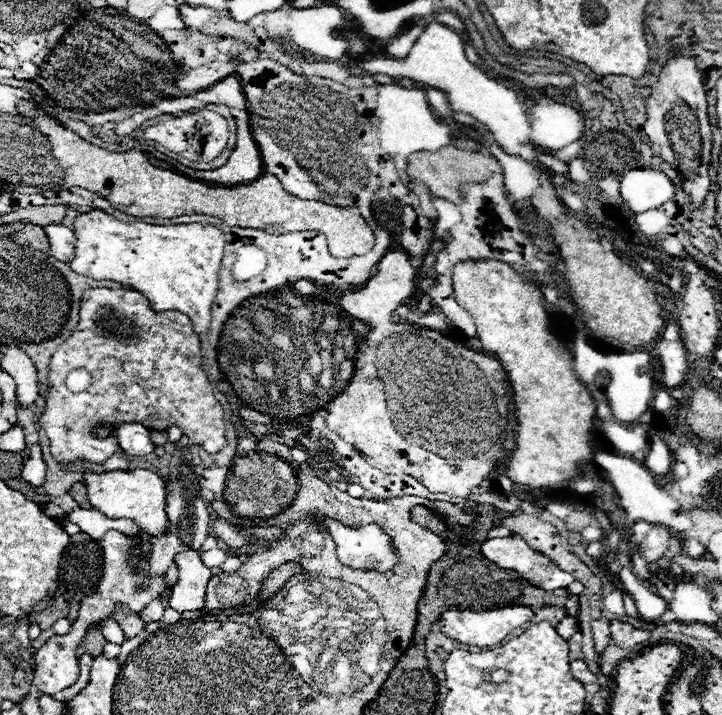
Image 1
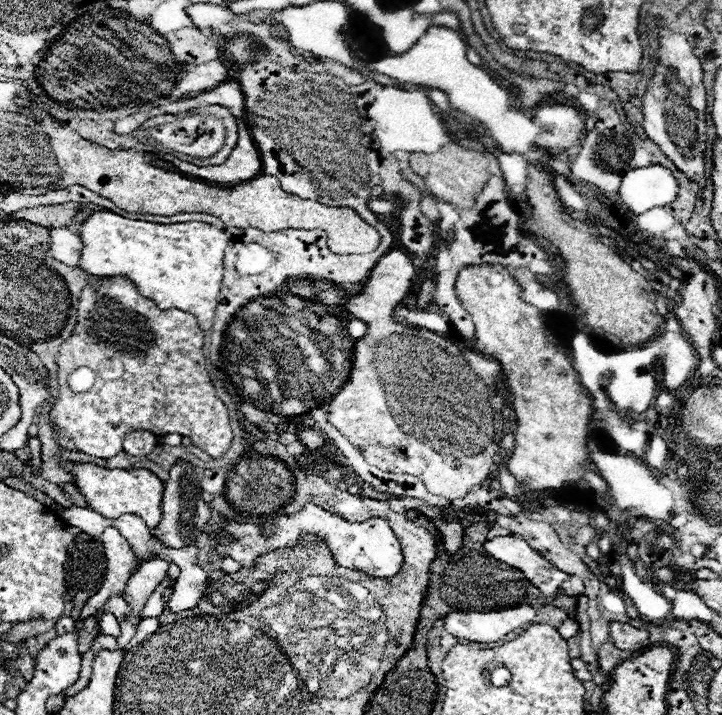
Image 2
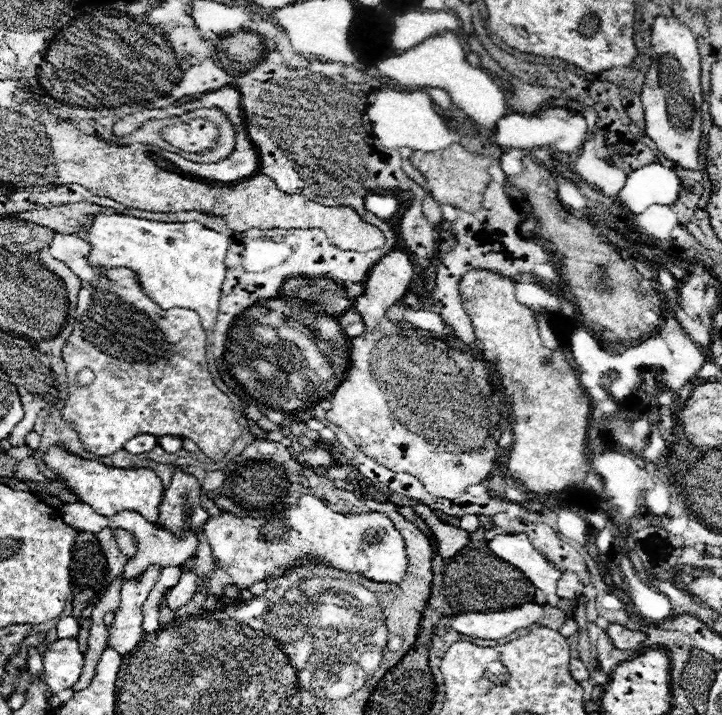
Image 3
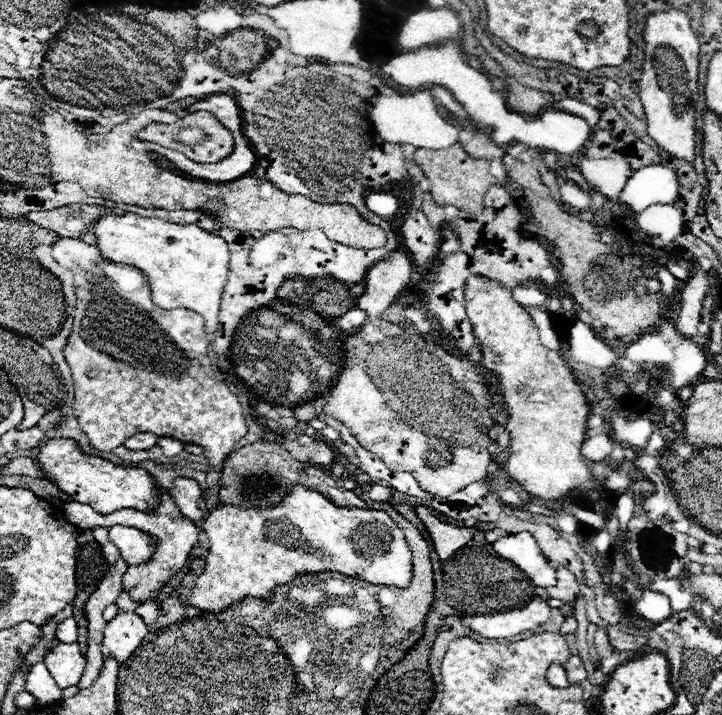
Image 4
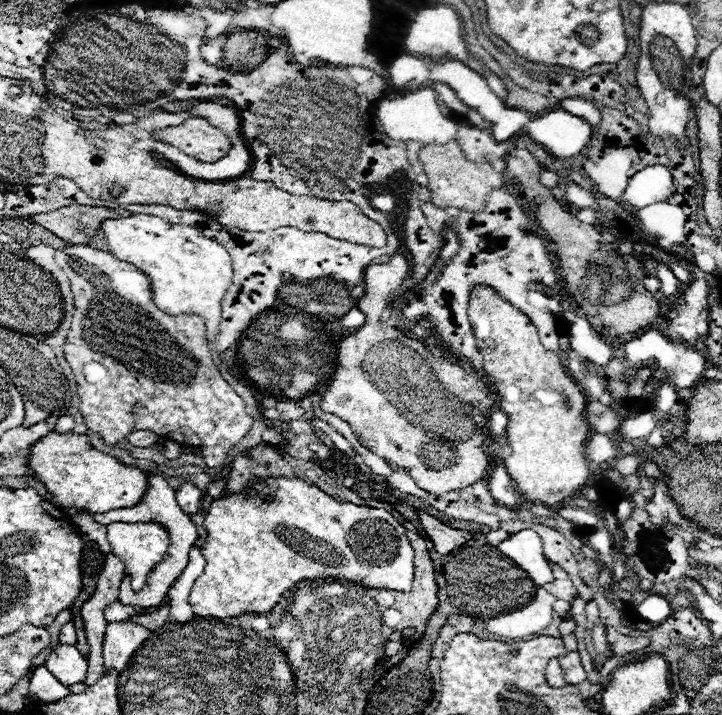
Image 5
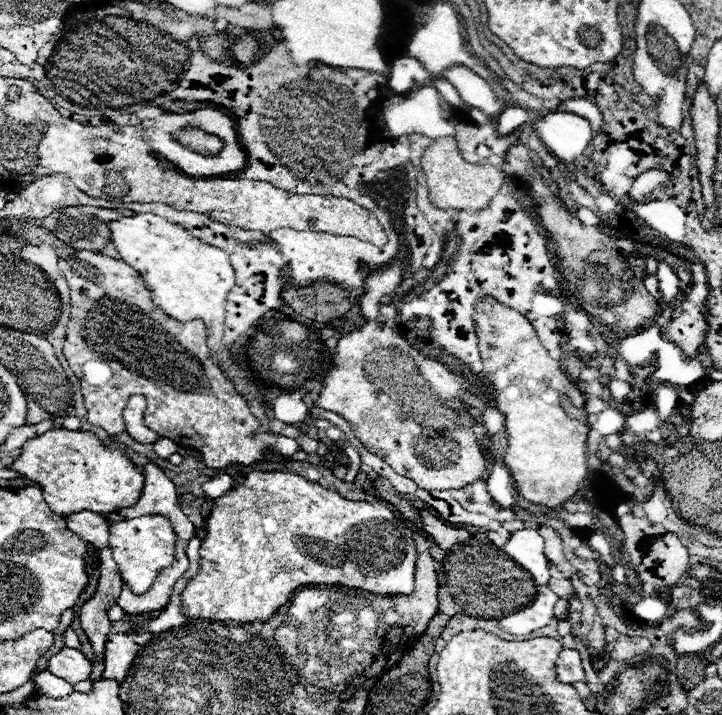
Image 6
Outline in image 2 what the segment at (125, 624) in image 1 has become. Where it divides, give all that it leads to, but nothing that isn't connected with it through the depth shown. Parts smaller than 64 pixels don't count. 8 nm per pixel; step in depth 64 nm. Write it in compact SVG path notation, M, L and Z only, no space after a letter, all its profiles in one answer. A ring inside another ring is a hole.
M112 596L112 598L108 600L108 604L102 608L102 612L98 612L96 620L98 620L102 614L106 613L112 613L115 617L127 616L130 614L128 604L126 604L122 598L118 598L118 596Z

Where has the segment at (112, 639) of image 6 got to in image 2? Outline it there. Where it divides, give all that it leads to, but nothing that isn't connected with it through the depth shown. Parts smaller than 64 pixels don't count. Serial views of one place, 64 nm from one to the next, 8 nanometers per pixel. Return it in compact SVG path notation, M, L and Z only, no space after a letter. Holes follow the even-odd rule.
M152 558L152 560L144 562L144 566L128 580L128 584L126 584L126 602L128 602L134 618L140 618L138 614L140 614L142 606L146 604L146 600L150 598L154 588L166 576L168 566L170 566L170 562L160 560L160 558ZM120 620L120 628L122 628L122 634L120 634L120 638L118 638L118 646L124 648L124 646L132 640L132 636L134 636L134 632L136 632L136 626L134 626L132 622Z

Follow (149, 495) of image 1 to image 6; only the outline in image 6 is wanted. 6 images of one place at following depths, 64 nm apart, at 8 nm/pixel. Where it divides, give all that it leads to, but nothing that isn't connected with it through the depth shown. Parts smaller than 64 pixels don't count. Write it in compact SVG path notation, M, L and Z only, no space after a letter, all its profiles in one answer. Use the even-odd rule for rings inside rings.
M54 428L28 440L12 468L38 482L44 488L46 502L60 516L70 516L82 510L100 514L116 512L136 504L144 488L144 474L138 472L122 452L104 448L92 432Z

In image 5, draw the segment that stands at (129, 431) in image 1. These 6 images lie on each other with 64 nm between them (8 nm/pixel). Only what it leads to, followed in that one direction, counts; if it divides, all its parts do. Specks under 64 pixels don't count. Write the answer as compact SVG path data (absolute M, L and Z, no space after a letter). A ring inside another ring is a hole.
M136 430L128 436L128 442L132 446L140 446L140 448L148 448L152 444L158 442L158 436L154 432L148 432L148 430Z

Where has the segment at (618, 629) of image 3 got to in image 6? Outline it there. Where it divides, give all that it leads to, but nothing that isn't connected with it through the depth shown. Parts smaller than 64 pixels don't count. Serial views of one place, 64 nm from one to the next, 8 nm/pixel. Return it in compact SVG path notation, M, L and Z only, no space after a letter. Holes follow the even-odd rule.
M606 628L606 650L614 660L630 660L642 652L650 650L648 638L632 638L616 632L614 628Z

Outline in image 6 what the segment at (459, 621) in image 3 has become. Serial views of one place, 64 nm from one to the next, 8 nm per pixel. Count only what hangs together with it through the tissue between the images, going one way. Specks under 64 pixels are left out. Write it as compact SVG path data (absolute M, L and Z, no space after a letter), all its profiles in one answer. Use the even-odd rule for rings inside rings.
M538 586L532 604L528 604L520 612L512 612L506 618L498 620L498 626L512 636L526 636L534 630L540 630L540 628L548 626L550 620L554 618L552 610L554 610L556 600L558 600L558 596L548 586Z

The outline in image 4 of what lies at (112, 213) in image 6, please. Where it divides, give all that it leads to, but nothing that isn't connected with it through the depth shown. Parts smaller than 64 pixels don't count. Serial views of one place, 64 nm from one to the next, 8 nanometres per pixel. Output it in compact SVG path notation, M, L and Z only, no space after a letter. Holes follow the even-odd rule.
M70 204L46 212L28 212L26 218L42 228L54 230L58 236L80 238L90 230L88 224L94 224L98 216L112 214L112 208L106 206L90 206L90 204Z

